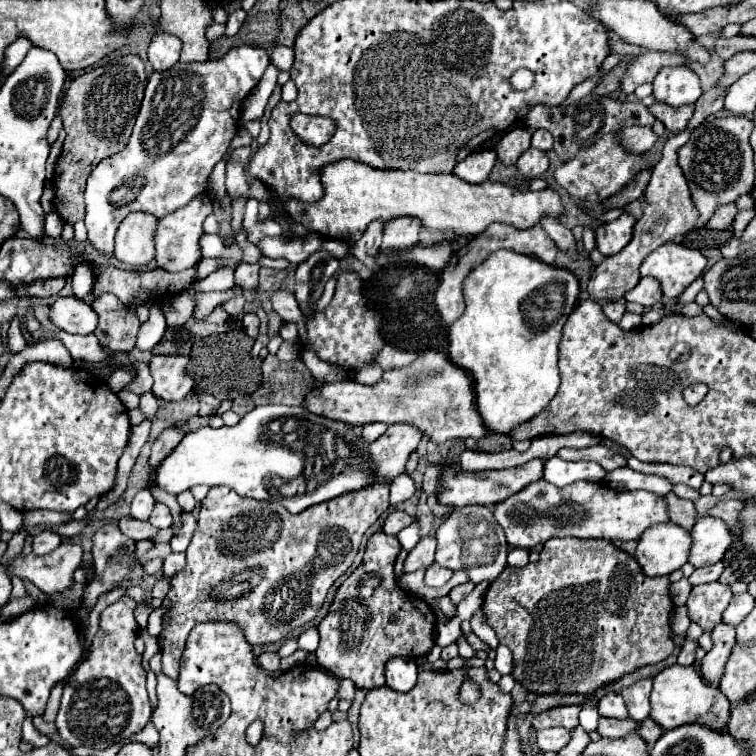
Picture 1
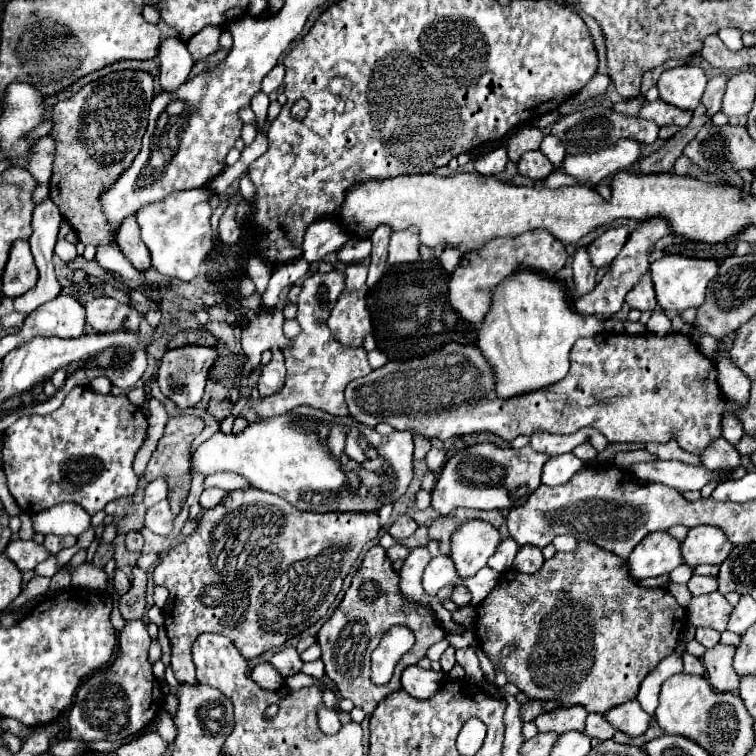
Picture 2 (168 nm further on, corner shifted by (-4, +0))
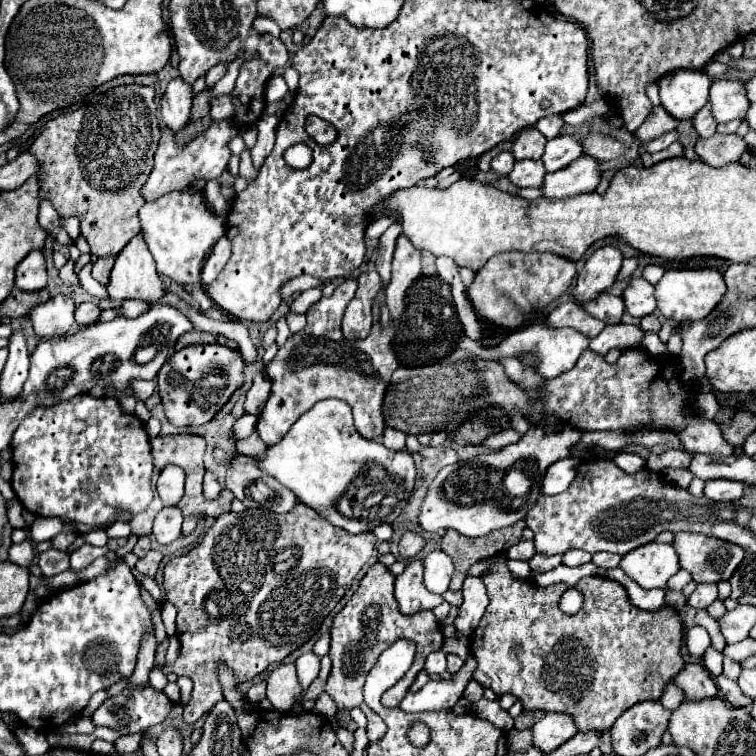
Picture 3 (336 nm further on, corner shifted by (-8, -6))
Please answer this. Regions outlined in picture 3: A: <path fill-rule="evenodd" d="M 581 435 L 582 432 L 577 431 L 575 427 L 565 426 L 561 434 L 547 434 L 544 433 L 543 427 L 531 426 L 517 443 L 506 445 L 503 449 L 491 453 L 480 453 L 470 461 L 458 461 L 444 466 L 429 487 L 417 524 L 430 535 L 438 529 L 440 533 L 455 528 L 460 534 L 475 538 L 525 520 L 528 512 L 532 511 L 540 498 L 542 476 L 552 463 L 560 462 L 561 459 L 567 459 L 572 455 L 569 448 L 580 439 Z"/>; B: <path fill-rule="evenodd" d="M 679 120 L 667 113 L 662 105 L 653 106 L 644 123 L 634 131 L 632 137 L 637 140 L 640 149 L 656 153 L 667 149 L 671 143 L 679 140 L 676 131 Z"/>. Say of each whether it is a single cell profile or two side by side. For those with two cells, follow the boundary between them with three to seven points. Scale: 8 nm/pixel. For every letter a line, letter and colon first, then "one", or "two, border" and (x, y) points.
A: one
B: two, border (675, 130), (664, 132), (655, 138), (639, 143)

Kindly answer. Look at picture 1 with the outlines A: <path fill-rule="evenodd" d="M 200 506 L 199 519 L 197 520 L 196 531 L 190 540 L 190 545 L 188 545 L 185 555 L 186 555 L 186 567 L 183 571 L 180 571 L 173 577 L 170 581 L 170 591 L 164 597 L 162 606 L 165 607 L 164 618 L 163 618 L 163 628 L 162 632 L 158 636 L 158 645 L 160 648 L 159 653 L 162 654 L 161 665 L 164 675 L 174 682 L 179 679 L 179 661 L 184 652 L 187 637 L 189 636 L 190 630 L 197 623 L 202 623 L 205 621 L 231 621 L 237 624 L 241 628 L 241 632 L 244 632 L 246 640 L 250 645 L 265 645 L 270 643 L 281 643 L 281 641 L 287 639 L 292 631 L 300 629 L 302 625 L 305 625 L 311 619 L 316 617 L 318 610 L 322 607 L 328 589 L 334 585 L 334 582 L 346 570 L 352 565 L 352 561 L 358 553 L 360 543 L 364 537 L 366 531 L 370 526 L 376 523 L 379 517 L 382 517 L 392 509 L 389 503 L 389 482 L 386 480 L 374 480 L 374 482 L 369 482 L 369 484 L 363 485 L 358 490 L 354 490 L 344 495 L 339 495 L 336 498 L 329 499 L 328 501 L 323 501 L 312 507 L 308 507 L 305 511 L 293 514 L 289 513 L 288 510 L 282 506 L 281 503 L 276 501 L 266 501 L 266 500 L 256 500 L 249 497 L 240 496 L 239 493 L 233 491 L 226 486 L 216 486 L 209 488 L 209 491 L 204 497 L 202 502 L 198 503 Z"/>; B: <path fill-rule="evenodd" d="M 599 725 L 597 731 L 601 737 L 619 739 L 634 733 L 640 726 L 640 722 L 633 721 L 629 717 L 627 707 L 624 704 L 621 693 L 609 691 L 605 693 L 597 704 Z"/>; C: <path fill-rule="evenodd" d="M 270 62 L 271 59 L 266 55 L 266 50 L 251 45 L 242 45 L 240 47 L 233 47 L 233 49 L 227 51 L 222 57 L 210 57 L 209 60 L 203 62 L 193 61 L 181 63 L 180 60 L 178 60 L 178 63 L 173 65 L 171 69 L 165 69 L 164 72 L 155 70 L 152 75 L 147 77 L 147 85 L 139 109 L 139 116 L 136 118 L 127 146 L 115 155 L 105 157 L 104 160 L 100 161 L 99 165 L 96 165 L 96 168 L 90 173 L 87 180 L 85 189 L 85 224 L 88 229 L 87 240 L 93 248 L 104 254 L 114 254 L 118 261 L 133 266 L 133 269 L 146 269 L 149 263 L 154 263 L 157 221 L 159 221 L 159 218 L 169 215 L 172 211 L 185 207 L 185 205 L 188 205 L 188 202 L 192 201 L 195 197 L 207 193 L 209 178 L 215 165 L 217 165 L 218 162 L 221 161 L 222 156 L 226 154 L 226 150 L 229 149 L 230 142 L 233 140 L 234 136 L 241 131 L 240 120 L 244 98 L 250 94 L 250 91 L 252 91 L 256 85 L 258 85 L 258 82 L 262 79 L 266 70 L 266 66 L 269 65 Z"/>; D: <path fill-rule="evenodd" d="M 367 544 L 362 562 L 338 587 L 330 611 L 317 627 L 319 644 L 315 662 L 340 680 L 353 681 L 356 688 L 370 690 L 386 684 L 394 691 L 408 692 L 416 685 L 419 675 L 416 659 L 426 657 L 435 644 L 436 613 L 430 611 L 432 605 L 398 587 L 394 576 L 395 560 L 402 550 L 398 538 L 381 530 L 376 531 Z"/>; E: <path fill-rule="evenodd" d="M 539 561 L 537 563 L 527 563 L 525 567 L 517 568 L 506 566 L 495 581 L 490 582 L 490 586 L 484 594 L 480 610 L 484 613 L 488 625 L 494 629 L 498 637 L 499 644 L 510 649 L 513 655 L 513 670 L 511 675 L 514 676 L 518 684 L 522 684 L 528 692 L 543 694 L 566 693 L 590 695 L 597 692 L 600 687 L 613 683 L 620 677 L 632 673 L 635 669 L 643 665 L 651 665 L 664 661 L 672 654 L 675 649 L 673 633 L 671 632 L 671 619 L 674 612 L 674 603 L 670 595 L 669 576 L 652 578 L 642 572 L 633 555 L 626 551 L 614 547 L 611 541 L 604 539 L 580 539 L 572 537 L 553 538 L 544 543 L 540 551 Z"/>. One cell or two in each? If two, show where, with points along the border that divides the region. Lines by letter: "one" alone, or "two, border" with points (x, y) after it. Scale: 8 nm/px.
A: one
B: two, border (601, 716), (612, 718), (628, 717)
C: two, border (158, 218), (149, 212), (132, 211), (118, 225), (115, 231), (113, 253)
D: two, border (415, 659), (406, 656), (393, 656), (384, 665), (383, 675), (385, 683)
E: one

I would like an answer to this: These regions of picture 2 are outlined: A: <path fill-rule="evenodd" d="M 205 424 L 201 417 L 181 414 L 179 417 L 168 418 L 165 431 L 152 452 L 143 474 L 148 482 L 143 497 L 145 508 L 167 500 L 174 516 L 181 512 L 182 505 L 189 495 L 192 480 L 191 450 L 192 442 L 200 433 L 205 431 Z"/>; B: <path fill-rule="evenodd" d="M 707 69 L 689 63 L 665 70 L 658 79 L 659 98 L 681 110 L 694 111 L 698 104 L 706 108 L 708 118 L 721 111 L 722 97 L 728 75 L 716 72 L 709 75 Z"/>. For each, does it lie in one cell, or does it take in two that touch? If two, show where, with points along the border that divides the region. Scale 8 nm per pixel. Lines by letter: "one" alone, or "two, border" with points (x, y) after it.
A: two, border (148, 482), (157, 476), (162, 476), (168, 488), (167, 499)
B: two, border (710, 75), (700, 97), (701, 103)

